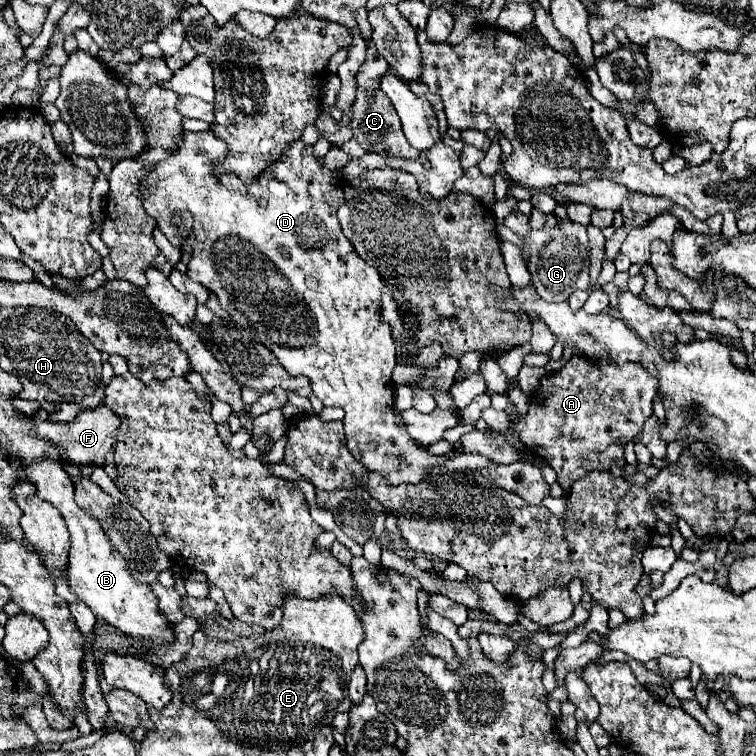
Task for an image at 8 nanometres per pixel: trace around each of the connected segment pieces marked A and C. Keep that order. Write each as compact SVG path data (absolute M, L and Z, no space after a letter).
M574 353L572 357L570 357L570 361L560 369L560 371L556 371L556 373L552 373L550 377L544 377L542 379L542 385L540 385L540 389L536 391L536 401L532 401L534 403L534 407L530 407L528 409L528 413L518 421L518 423L510 423L510 429L514 431L514 433L518 433L518 439L534 453L534 455L540 455L544 461L548 461L548 465L558 473L558 483L568 491L570 487L572 487L572 483L574 481L578 481L578 479L582 479L582 477L586 477L588 475L588 471L608 471L608 469L612 469L612 467L622 467L626 461L624 461L624 445L628 443L628 441L634 441L636 437L638 437L638 433L642 431L642 425L644 425L644 421L652 415L652 401L654 401L654 397L656 397L656 389L658 389L658 379L654 377L654 375L648 375L648 369L646 367L642 367L640 363L624 363L622 367L618 365L618 363L612 363L612 357L608 357L606 355L606 359L602 359L602 363L600 361L592 361L590 357L584 357L584 355L580 355L580 353Z
M378 89L376 95L372 99L366 99L366 95L356 95L356 101L352 105L354 109L354 115L352 115L352 129L354 129L354 139L368 151L374 151L378 155L384 155L384 157L406 157L406 159L416 159L420 155L420 151L416 151L408 139L404 137L404 131L402 131L402 125L400 125L400 119L390 103L390 99Z

